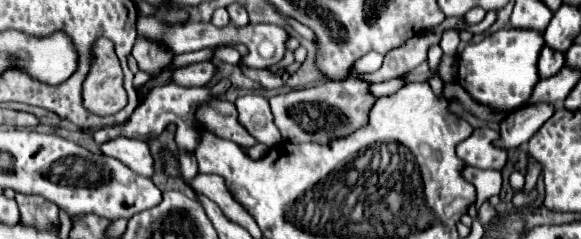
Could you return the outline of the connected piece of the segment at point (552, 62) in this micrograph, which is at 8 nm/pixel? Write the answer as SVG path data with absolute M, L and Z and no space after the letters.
M544 46L540 52L540 62L538 62L540 78L554 76L562 66L564 66L564 52L556 52L556 50Z

